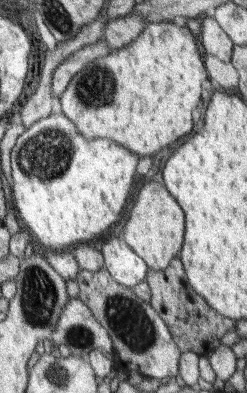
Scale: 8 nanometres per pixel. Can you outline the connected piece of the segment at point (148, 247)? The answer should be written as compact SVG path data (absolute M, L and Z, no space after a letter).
M146 182L138 193L138 199L130 211L130 217L124 225L124 241L153 270L166 269L171 261L181 253L186 235L186 214L175 197L162 183Z

